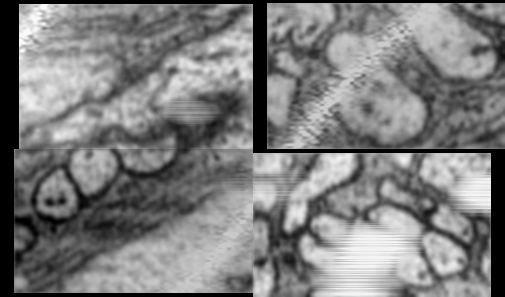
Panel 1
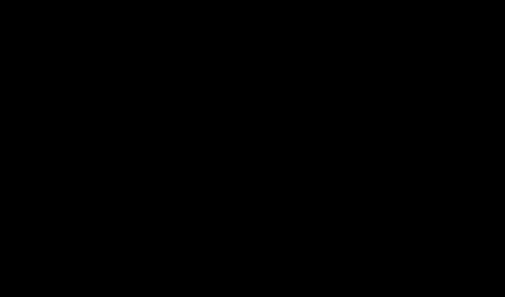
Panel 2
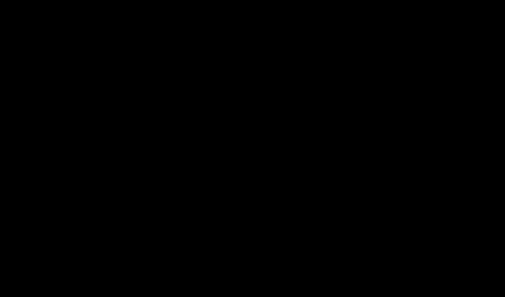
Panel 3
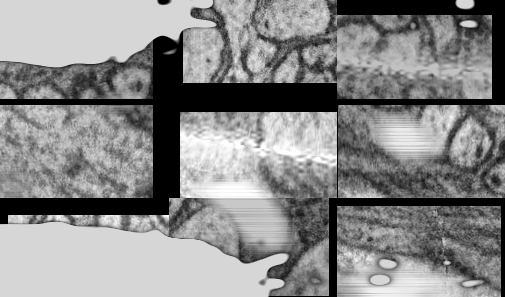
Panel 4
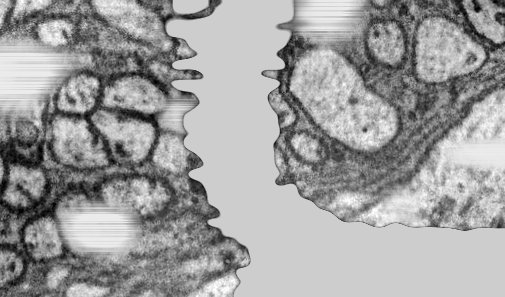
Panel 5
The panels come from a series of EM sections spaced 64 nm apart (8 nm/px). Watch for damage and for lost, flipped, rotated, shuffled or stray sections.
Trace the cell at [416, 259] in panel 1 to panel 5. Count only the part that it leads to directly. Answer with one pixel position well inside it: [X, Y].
[172, 154]

